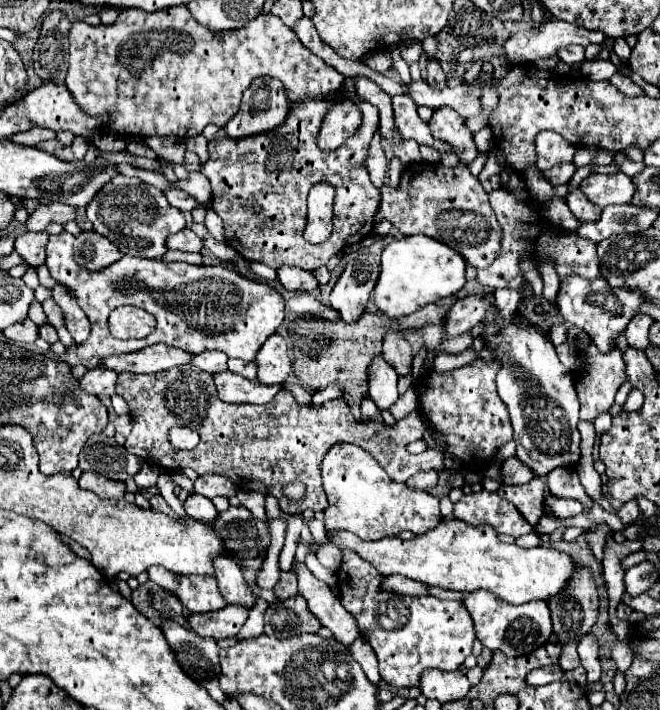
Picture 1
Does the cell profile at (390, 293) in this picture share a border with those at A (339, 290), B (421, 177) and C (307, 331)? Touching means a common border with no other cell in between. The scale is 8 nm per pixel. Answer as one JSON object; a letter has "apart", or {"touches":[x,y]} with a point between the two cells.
{"A":{"touches":[377,278]},"B":{"touches":[441,243]},"C":{"touches":[412,312]}}

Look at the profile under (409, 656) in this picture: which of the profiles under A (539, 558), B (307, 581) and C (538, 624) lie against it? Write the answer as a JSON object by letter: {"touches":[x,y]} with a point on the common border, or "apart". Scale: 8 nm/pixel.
{"A":{"touches":[365,561]},"B":{"touches":[349,613]},"C":{"touches":[470,618]}}

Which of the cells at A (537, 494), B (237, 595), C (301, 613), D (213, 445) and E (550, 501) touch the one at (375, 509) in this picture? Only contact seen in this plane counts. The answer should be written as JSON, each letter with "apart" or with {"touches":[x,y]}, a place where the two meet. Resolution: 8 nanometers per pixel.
{"A":"apart","B":"apart","C":"apart","D":{"touches":[363,449]},"E":"apart"}

